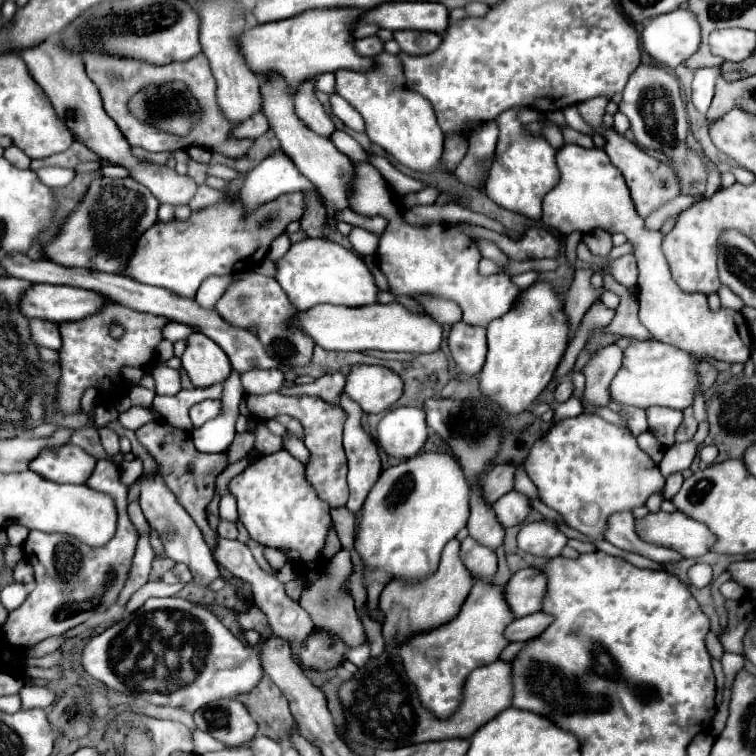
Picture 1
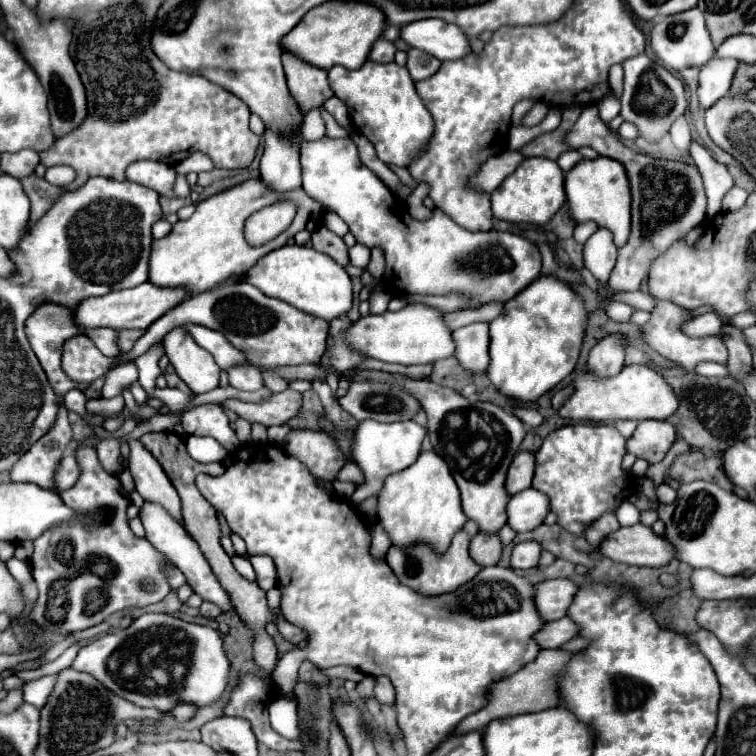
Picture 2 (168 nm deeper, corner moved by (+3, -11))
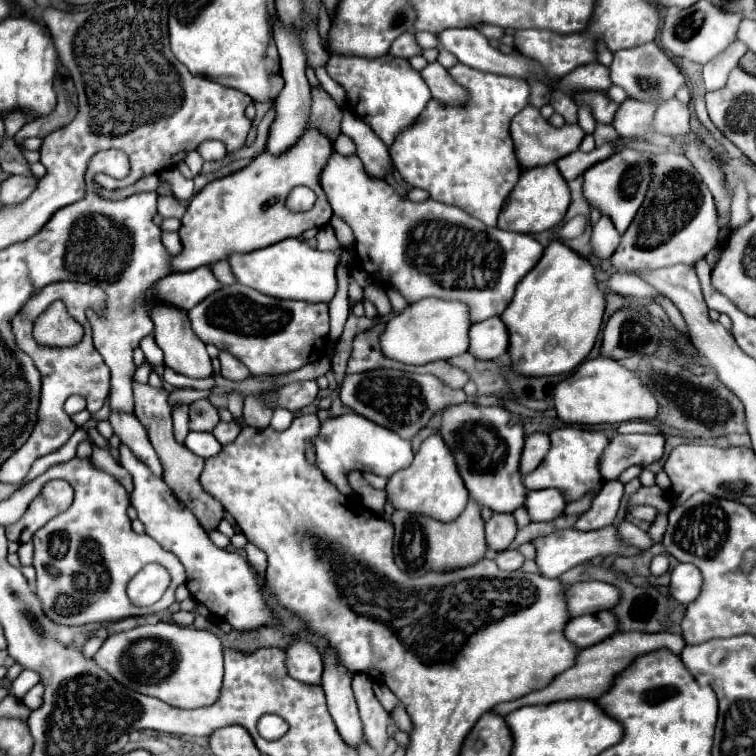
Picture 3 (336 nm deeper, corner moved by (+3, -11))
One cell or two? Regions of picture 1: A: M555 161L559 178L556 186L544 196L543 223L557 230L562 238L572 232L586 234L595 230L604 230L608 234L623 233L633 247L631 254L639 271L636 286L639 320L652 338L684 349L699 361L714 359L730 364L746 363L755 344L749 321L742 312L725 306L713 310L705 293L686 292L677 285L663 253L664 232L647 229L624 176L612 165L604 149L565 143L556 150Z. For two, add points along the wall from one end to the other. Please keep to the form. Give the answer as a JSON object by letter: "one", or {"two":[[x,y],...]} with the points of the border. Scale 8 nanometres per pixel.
{"A":"one"}

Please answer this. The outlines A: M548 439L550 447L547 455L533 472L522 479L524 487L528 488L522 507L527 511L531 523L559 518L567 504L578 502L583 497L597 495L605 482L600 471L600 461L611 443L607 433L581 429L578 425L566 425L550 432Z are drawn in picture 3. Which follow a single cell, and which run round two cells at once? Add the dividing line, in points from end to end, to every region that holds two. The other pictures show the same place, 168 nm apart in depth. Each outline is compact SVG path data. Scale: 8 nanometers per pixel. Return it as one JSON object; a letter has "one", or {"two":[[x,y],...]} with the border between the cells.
{"A":{"two":[[528,491],[531,489],[554,487],[562,494],[563,499],[567,503]]}}

